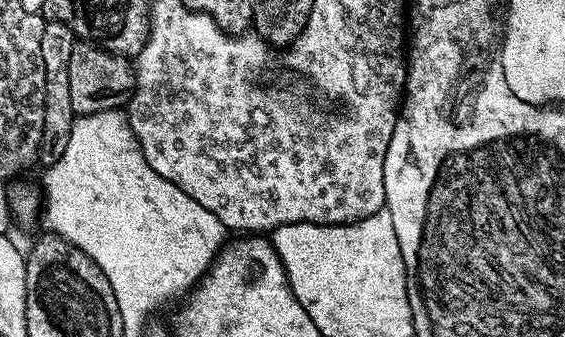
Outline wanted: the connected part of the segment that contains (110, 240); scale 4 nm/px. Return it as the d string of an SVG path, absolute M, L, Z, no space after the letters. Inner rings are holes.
M102 109L96 113L84 113L76 116L73 131L69 135L69 144L65 146L61 159L57 159L57 163L46 166L44 173L47 174L43 177L43 185L41 184L41 221L47 224L46 228L50 232L56 233L58 237L64 237L69 243L73 243L78 249L85 251L85 255L89 255L89 259L93 259L93 263L97 263L97 267L101 267L105 279L109 279L109 287L113 287L113 295L119 300L120 306L148 305L149 308L155 309L159 304L163 305L166 301L173 300L174 297L182 298L210 270L211 262L215 260L216 253L224 244L225 230L223 224L217 219L217 215L208 213L205 207L201 207L197 203L197 199L185 195L185 191L181 191L181 187L169 183L169 179L157 175L152 169L148 169L146 164L141 163L139 145L134 137L130 135L122 137L119 134L126 134L128 129L126 112L119 109Z

